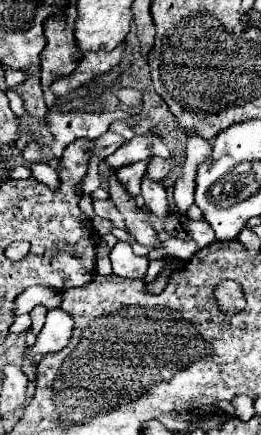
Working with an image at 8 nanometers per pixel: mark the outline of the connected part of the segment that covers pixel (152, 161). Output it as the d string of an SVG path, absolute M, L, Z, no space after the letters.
M151 156L149 158L149 166L147 166L147 176L151 180L161 180L167 176L167 172L171 170L171 162L173 158L161 158L161 156Z

